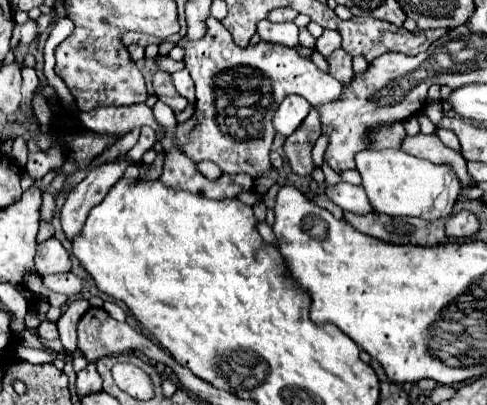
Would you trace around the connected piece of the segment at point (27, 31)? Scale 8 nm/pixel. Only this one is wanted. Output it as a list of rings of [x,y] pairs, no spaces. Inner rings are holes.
[[[28,19],[26,23],[20,26],[21,39],[20,42],[23,44],[29,44],[37,36],[37,25],[35,20]]]

